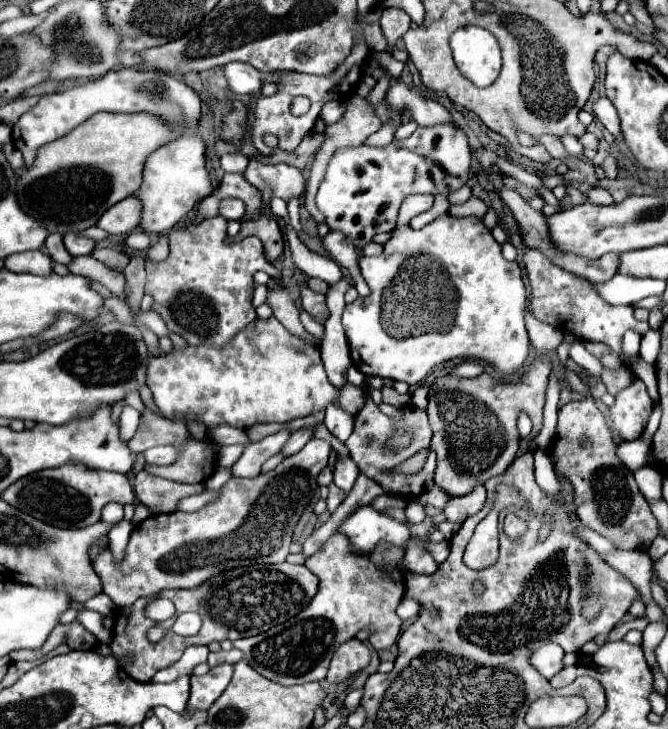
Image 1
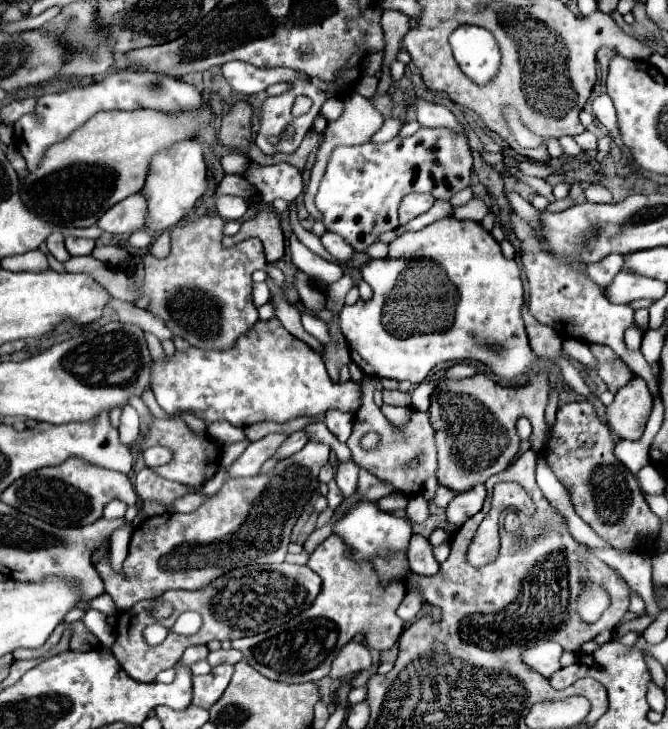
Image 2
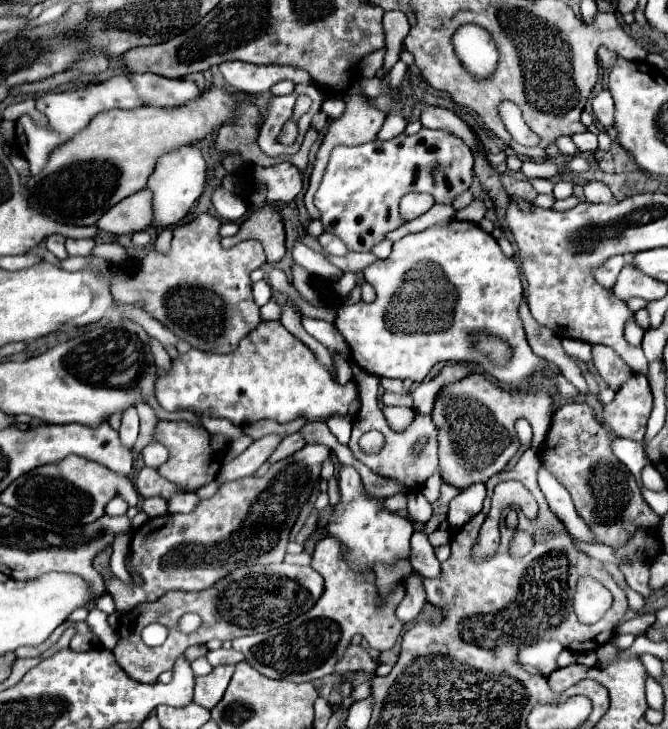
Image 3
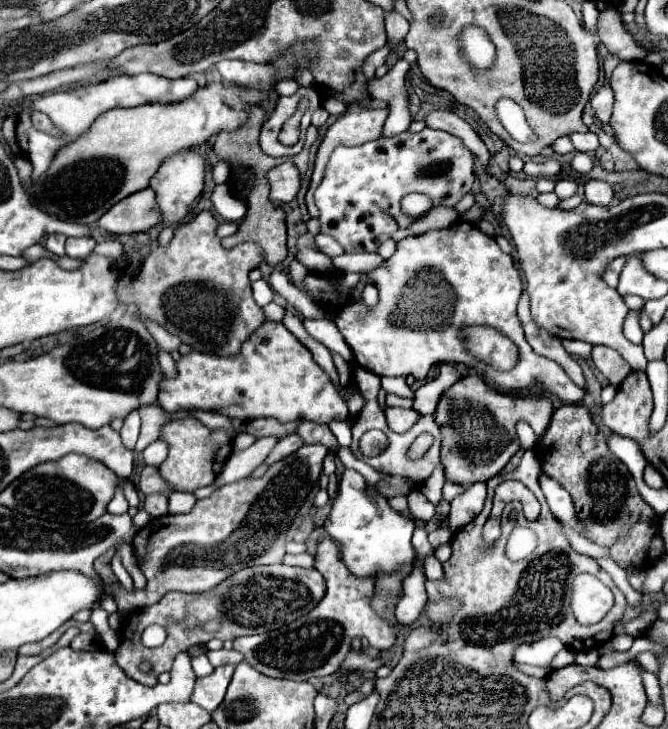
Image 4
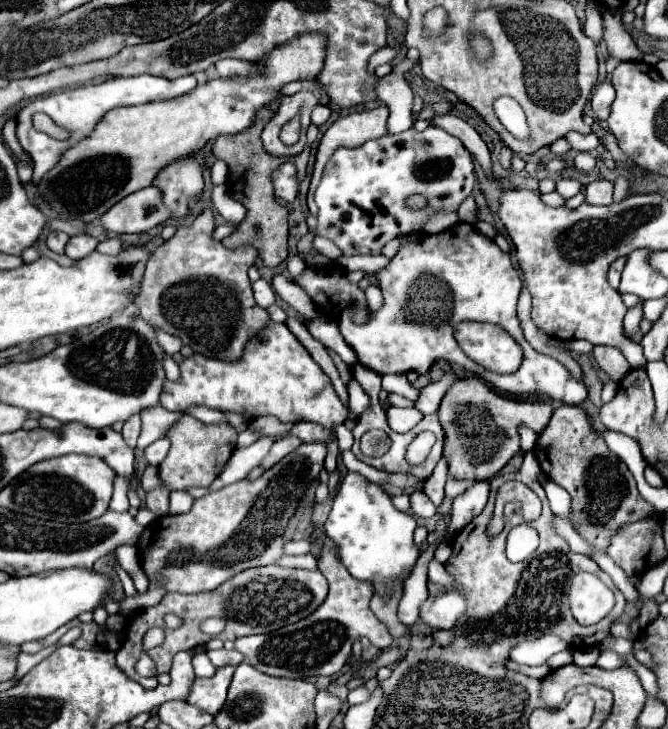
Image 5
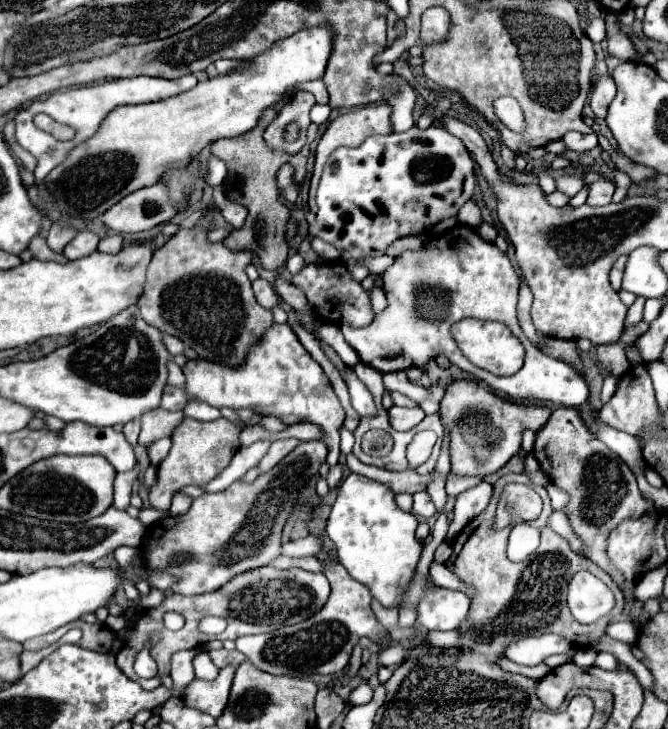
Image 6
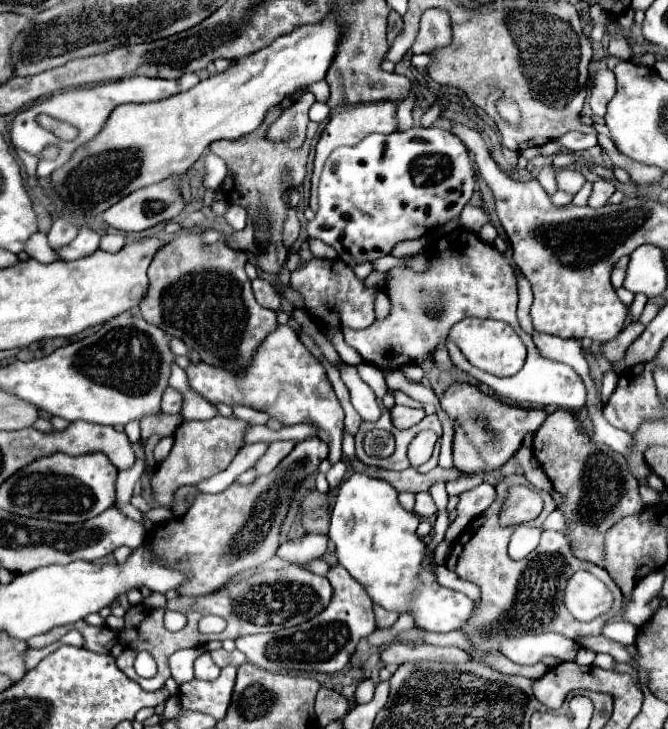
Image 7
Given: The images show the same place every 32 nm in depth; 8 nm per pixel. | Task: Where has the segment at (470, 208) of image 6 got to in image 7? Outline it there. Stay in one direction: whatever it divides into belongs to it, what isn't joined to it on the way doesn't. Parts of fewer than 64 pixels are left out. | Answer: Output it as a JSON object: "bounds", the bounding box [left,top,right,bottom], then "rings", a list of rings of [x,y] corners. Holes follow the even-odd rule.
{"bounds":[458,204,488,232],"rings":[[[466,204],[466,208],[462,208],[462,212],[460,212],[458,218],[460,218],[462,228],[472,230],[472,232],[478,232],[488,222],[484,210],[478,208],[478,206],[474,206],[474,204]]]}

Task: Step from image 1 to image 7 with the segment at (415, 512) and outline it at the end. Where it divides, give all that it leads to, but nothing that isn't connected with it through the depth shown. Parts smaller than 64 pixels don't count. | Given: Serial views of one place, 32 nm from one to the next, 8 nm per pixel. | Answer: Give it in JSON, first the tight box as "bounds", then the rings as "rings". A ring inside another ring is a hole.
{"bounds":[414,492,436,518],"rings":[[[428,492],[416,494],[414,512],[416,512],[420,518],[430,518],[430,516],[436,514],[436,504],[434,504],[434,500],[432,500],[432,496],[430,496]]]}

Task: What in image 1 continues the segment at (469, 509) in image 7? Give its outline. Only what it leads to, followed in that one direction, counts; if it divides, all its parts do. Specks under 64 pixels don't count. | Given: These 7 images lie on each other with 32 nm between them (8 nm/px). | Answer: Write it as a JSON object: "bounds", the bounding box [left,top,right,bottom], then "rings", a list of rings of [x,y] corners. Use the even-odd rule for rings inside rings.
{"bounds":[442,486,486,524],"rings":[[[480,486],[480,488],[474,488],[474,492],[470,492],[468,496],[450,498],[442,512],[444,512],[446,520],[462,524],[468,516],[480,512],[484,502],[486,502],[486,490],[484,490],[484,486]]]}

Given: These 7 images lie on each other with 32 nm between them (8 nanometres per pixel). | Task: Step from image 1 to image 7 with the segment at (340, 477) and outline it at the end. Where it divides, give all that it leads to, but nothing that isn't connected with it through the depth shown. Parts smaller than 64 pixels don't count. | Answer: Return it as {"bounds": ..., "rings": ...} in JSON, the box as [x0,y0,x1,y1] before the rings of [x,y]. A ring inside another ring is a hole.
{"bounds":[328,474,474,630],"rings":[[[352,474],[338,488],[328,538],[334,542],[338,562],[366,588],[376,604],[398,614],[412,612],[416,626],[422,630],[460,630],[470,618],[474,602],[462,592],[440,586],[432,574],[432,564],[430,570],[422,570],[426,546],[416,536],[418,524],[418,516],[398,504],[398,492],[388,482]]]}

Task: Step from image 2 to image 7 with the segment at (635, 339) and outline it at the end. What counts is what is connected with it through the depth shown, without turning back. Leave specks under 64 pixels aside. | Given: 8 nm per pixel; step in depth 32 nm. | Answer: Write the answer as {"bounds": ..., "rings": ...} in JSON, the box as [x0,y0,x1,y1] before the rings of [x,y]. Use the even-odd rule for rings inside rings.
{"bounds":[630,294,648,322],"rings":[[[636,294],[634,302],[632,302],[632,306],[630,306],[630,322],[638,322],[638,318],[640,318],[642,310],[644,310],[646,300],[648,300],[648,298],[646,298],[644,294]]]}

